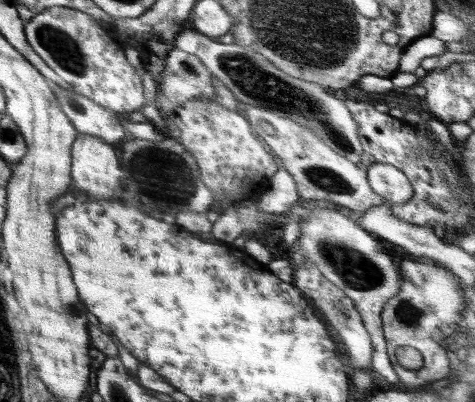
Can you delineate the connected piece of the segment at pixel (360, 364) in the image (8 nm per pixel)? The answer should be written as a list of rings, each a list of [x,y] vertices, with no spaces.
[[[306,256],[304,257],[304,264],[300,266],[293,265],[293,286],[301,292],[310,304],[313,304],[319,310],[323,320],[341,336],[343,344],[349,350],[351,366],[355,370],[371,370],[369,364],[371,364],[371,354],[373,352],[372,340],[369,338],[369,332],[365,329],[361,315],[353,300],[349,299],[335,284],[329,283],[329,280],[326,280],[321,272],[317,271],[317,265],[313,261],[309,261]]]

